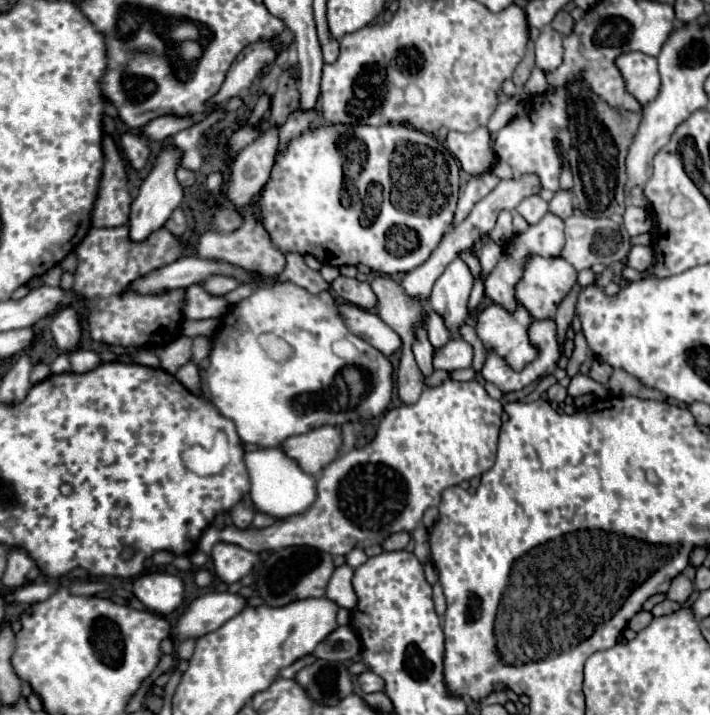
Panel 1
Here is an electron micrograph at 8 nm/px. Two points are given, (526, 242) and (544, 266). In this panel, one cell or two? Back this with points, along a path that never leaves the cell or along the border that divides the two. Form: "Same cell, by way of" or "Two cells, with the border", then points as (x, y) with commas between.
Two cells, with the border (518, 304), (514, 296), (514, 286), (517, 284), (517, 281), (520, 281), (528, 256), (533, 256), (534, 254), (543, 257), (560, 256)

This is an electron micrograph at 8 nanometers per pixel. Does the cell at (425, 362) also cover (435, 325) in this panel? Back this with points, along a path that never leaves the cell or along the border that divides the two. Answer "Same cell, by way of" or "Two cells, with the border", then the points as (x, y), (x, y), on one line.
Two cells, with the border (425, 325), (427, 328), (427, 335), (429, 341), (431, 342), (434, 351)

